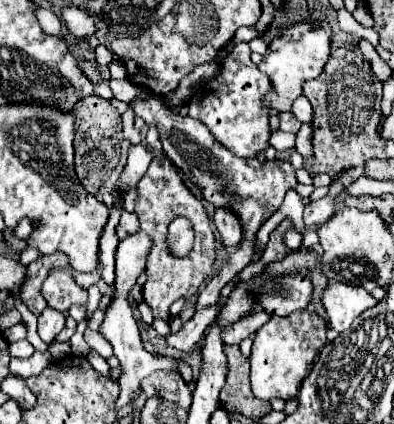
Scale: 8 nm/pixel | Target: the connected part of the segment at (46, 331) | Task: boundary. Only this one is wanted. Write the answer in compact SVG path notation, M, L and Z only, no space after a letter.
M47 307L39 317L37 317L37 333L45 343L53 343L57 333L63 329L65 325L65 315Z

